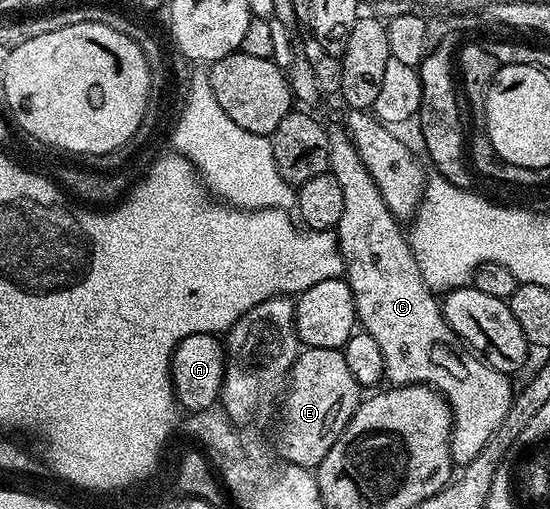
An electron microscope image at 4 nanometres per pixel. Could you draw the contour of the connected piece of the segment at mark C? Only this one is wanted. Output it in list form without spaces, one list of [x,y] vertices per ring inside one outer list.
[[[344,129],[328,131],[328,171],[342,188],[342,221],[338,221],[334,234],[340,245],[340,256],[344,258],[344,275],[352,290],[359,326],[370,337],[374,337],[374,341],[378,341],[378,349],[382,349],[384,379],[392,385],[425,383],[427,387],[439,391],[452,411],[450,453],[453,464],[463,465],[474,461],[474,457],[482,453],[486,441],[490,441],[494,429],[498,429],[498,425],[506,421],[506,413],[510,413],[514,398],[514,386],[508,380],[511,378],[505,372],[495,371],[475,354],[440,347],[441,300],[434,294],[433,288],[424,282],[412,247],[408,244],[405,228],[400,228],[401,220],[387,207],[378,185],[362,163],[358,150]]]

